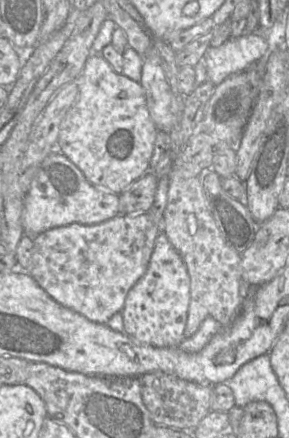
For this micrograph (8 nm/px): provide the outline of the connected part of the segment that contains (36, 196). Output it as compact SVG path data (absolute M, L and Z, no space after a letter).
M58 151L51 152L37 168L24 198L21 221L24 235L34 239L52 228L72 223L95 225L118 214L119 194L111 190L100 190L91 184L80 169Z

